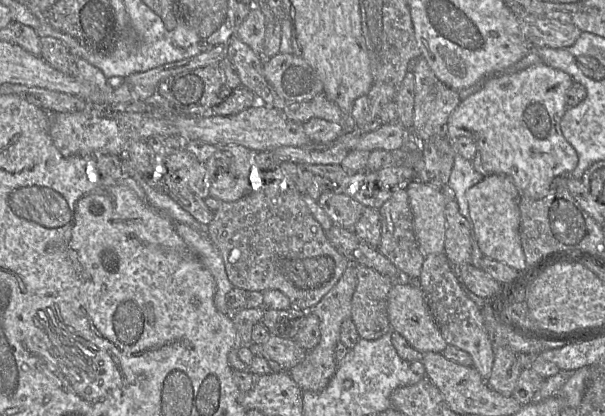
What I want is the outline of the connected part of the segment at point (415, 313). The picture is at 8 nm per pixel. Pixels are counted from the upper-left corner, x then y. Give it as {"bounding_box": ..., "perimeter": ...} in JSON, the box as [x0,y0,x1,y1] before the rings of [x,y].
{"bounding_box":[388,283,447,353],"perimeter":[[[395,283],[388,294],[388,318],[391,329],[402,335],[416,350],[442,353],[447,346],[430,312],[421,288],[409,284]]]}

